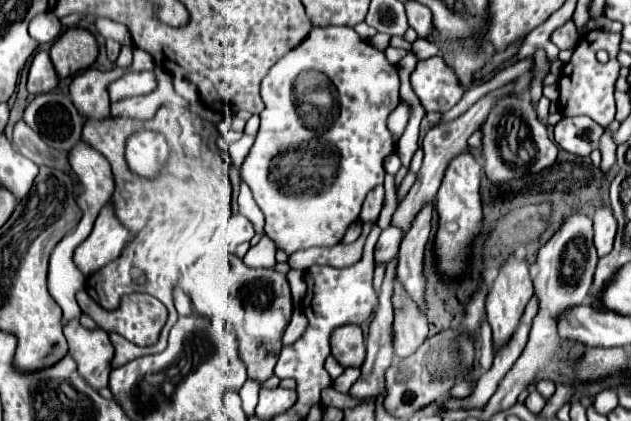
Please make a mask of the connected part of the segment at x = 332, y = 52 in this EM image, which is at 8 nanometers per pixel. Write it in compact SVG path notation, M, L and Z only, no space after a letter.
M349 26L313 28L309 32L309 36L297 48L287 52L269 70L269 74L263 78L263 82L261 82L261 98L265 102L265 110L259 114L261 116L259 134L257 134L255 144L251 146L247 158L245 158L243 166L241 166L241 178L249 184L255 202L259 204L261 212L265 214L265 232L267 232L267 236L279 248L283 248L287 254L293 254L293 252L305 250L305 248L313 248L313 246L333 246L333 244L341 242L341 238L343 238L345 230L349 228L349 224L353 224L359 218L361 204L363 204L367 192L373 190L377 184L383 184L383 178L385 178L383 160L397 150L397 138L387 128L387 118L401 104L399 86L401 86L401 80L399 80L399 74L397 74L397 66L389 64L381 50L375 50L365 40L361 40L357 36L357 32L353 28L349 28Z

